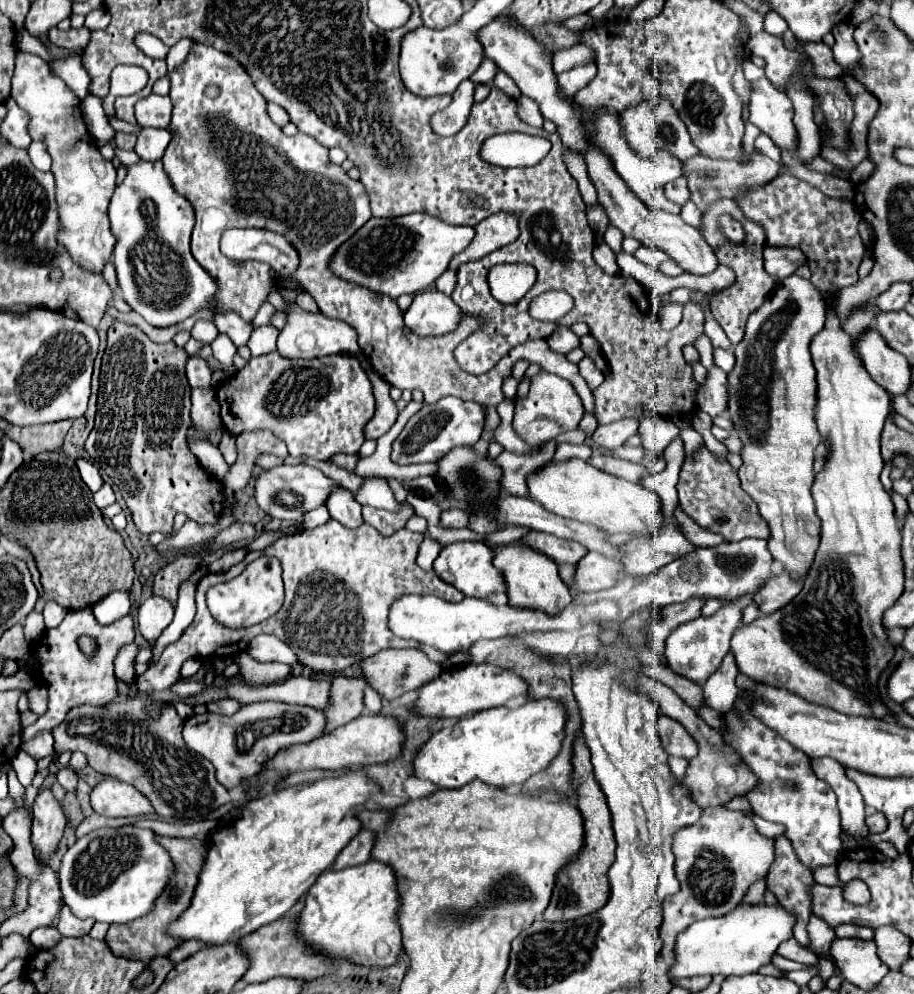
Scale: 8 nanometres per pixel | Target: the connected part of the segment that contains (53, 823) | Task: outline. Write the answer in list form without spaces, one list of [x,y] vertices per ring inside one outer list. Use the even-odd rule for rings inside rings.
[[[41,790],[33,802],[33,824],[31,824],[31,844],[33,852],[39,860],[45,862],[51,854],[55,854],[63,830],[65,816],[61,802],[51,794],[51,790]]]

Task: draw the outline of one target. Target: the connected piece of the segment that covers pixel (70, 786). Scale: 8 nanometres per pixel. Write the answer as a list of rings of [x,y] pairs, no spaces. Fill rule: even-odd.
[[[61,768],[57,772],[57,782],[65,790],[65,794],[75,792],[75,788],[77,788],[77,774],[75,774],[75,770],[73,768]]]

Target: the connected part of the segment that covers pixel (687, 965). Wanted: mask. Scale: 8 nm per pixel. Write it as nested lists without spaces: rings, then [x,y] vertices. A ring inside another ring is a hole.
[[[741,904],[725,916],[699,920],[677,936],[675,966],[671,976],[743,976],[757,972],[761,966],[771,962],[779,944],[793,936],[793,926],[795,914],[781,904]]]

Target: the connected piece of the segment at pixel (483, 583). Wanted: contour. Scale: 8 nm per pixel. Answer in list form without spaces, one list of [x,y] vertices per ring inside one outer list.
[[[453,542],[441,550],[437,560],[433,562],[433,570],[437,572],[437,576],[441,576],[441,580],[459,588],[459,592],[463,592],[465,596],[487,598],[489,594],[505,590],[505,584],[501,580],[501,572],[491,564],[491,560],[493,560],[493,552],[485,544]]]

